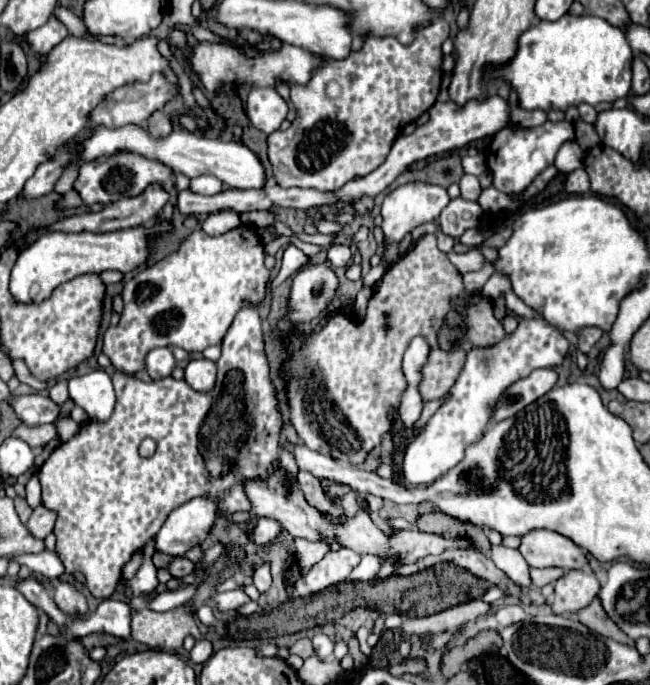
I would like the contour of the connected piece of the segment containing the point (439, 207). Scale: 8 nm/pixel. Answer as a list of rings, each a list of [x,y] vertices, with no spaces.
[[[408,182],[404,186],[398,186],[392,190],[384,202],[382,202],[382,232],[384,232],[384,254],[382,254],[382,263],[371,268],[371,270],[362,278],[363,285],[373,287],[377,281],[381,280],[386,272],[388,265],[395,262],[398,258],[399,244],[404,240],[408,232],[418,228],[420,224],[432,222],[440,216],[440,212],[448,206],[450,196],[446,188],[428,184],[428,182]]]

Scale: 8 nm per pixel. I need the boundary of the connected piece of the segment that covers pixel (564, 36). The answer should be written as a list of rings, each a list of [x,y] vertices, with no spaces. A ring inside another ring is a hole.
[[[564,14],[556,22],[540,20],[532,28],[520,34],[518,48],[510,62],[500,66],[484,66],[484,80],[504,80],[510,84],[512,90],[518,94],[518,106],[524,110],[566,110],[570,106],[586,104],[600,104],[600,102],[614,102],[624,98],[630,92],[632,82],[632,48],[624,36],[624,32],[616,26],[610,26],[606,20],[598,16],[574,16]]]

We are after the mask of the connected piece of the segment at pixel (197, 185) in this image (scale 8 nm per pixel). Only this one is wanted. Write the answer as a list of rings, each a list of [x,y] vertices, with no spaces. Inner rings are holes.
[[[202,176],[202,178],[194,178],[190,182],[190,190],[196,194],[212,196],[222,190],[222,182],[218,182],[218,178],[214,178],[214,176]]]

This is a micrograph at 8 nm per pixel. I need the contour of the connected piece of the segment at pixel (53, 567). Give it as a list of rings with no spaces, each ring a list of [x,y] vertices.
[[[44,550],[40,554],[28,554],[28,556],[20,556],[14,560],[28,566],[32,572],[42,574],[50,580],[56,580],[58,576],[64,574],[64,564],[62,564],[56,550]]]

